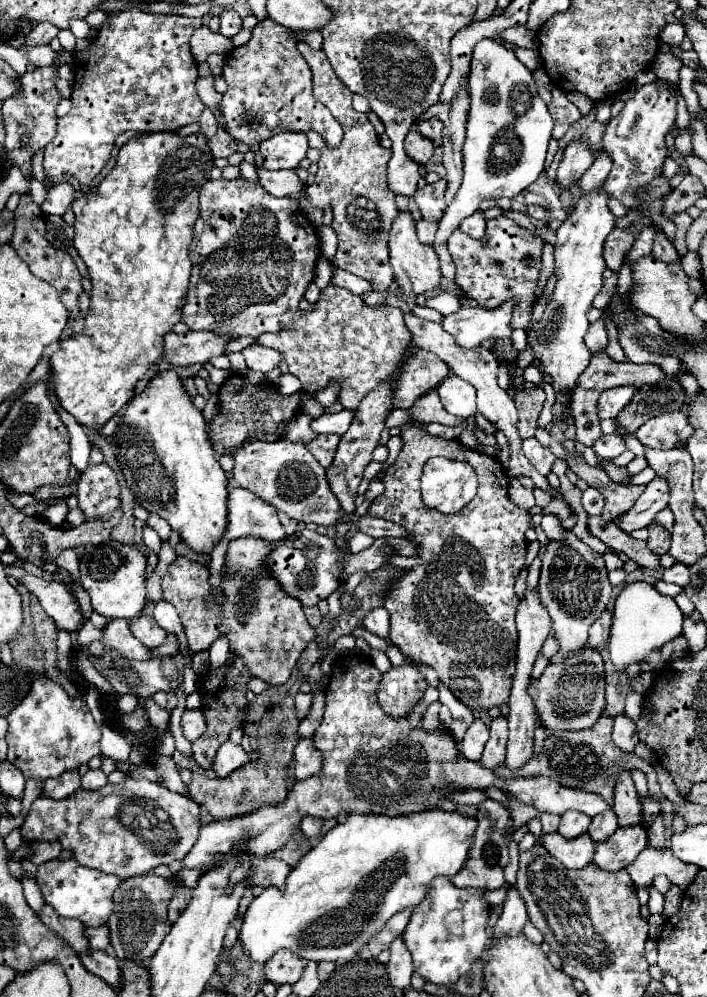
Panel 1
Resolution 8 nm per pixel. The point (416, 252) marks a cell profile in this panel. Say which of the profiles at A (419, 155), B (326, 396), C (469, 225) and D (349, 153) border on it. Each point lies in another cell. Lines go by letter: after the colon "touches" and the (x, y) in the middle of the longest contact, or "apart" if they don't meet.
A: apart
B: apart
C: apart
D: touches (388, 248)

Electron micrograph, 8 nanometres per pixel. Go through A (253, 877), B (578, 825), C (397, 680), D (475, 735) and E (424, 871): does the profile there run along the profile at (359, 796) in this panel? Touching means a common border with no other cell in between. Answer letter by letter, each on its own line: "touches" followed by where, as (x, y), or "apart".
A: touches (260, 855)
B: touches (577, 811)
C: touches (380, 705)
D: touches (464, 756)
E: touches (386, 814)

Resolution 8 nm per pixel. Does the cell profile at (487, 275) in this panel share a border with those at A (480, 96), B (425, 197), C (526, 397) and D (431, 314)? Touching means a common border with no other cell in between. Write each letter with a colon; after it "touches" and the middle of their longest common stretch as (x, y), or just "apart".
A: touches (451, 234)
B: apart
C: apart
D: apart

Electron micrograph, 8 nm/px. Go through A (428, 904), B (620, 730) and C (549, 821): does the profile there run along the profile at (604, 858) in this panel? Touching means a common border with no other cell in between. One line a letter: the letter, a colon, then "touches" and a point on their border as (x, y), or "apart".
A: apart
B: apart
C: apart

